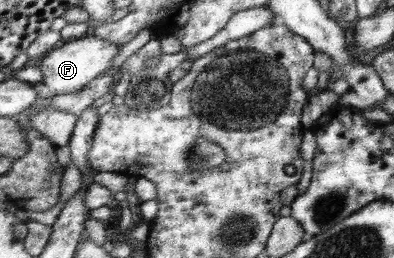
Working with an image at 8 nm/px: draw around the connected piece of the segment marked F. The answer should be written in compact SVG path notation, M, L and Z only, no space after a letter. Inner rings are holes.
M84 37L68 40L52 51L49 51L42 60L33 63L43 74L43 83L49 90L58 96L77 93L88 86L94 79L104 76L104 71L111 69L110 62L118 54L120 45L110 43L100 37Z

